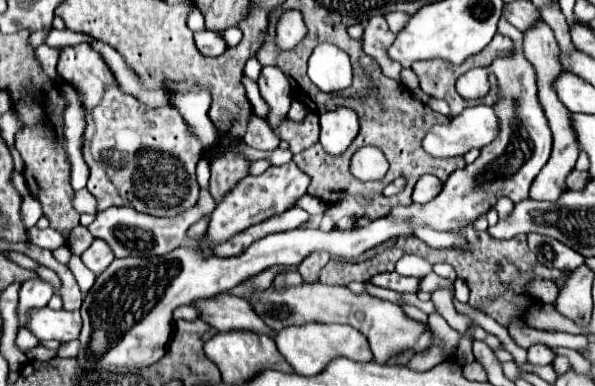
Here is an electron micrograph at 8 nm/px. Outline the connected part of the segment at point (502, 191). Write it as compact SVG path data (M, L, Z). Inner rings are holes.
M501 17L498 22L497 32L512 38L514 44L516 44L516 50L514 50L512 56L498 58L490 66L490 72L496 74L498 84L500 84L500 102L494 104L494 110L500 118L500 136L494 142L490 142L488 146L484 146L482 154L472 164L466 164L462 170L454 170L448 176L448 180L444 182L444 188L436 198L432 198L428 204L414 204L412 202L410 206L394 206L386 216L372 220L368 226L346 230L346 232L340 232L340 230L320 232L320 230L312 230L312 228L296 228L296 230L270 234L260 239L259 242L254 242L244 254L234 256L234 258L204 256L198 248L184 248L182 246L174 252L168 252L168 254L156 256L156 258L114 260L96 278L94 286L90 288L90 292L86 294L86 298L82 302L80 314L82 314L82 320L84 320L84 328L82 328L82 334L80 334L80 350L78 350L78 356L76 356L78 366L82 370L106 370L106 368L138 368L140 370L144 366L158 362L166 354L166 346L168 346L168 340L170 340L170 334L172 334L172 324L174 324L172 314L178 306L186 306L186 304L192 304L200 298L212 298L220 292L226 292L226 290L238 286L240 282L244 282L246 278L256 276L270 266L276 266L276 264L296 266L316 250L324 250L332 258L334 256L344 258L344 260L358 258L366 250L376 248L378 244L384 244L388 240L414 238L414 228L418 228L418 226L428 226L428 228L438 230L438 232L456 232L456 230L472 224L482 214L486 214L496 204L496 200L500 196L510 198L514 204L526 200L534 176L538 176L538 172L542 170L542 166L550 158L552 132L550 132L548 120L544 118L544 110L538 102L536 72L532 70L530 62L522 54L522 32L516 30L504 17Z

